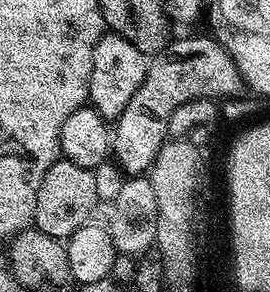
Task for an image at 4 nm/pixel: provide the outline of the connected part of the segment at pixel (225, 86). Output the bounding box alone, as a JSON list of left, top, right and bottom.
[112,37,244,176]

